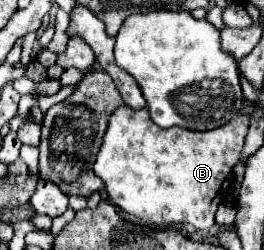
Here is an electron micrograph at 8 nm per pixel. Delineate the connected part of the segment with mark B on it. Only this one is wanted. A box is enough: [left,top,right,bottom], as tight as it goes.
[93,107,247,229]

